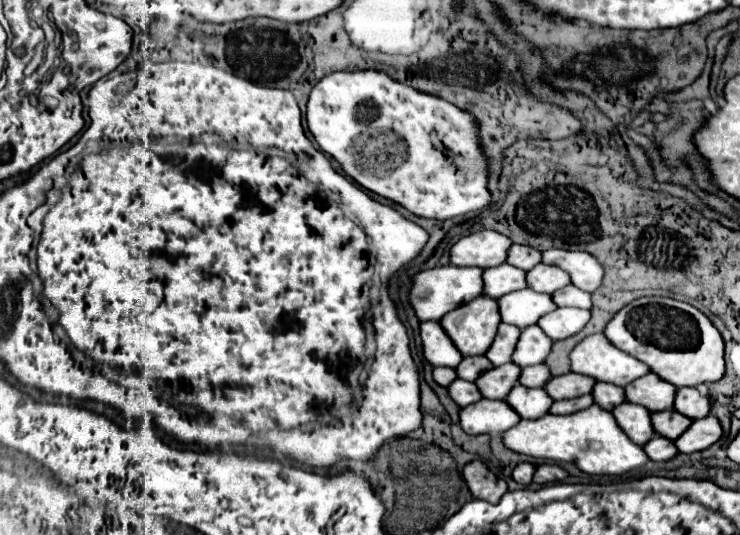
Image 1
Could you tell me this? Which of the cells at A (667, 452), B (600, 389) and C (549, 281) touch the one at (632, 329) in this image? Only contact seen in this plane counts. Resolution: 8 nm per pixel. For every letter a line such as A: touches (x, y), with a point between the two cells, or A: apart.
A: apart
B: apart
C: apart

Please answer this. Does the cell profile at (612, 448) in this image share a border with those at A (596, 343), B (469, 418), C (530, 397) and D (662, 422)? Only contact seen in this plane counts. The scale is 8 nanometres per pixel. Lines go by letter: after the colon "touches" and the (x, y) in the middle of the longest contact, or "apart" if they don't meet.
A: apart
B: touches (512, 425)
C: touches (534, 418)
D: apart

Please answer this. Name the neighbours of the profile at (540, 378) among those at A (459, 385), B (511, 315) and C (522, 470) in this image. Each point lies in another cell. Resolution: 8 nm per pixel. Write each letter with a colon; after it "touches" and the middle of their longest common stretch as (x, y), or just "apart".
A: apart
B: apart
C: apart

